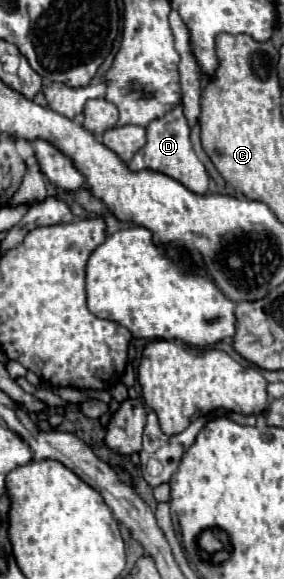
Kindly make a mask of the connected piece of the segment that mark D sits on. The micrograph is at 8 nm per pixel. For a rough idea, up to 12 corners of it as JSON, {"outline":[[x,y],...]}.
{"outline":[[183,107],[147,125],[131,171],[153,169],[207,193]]}

